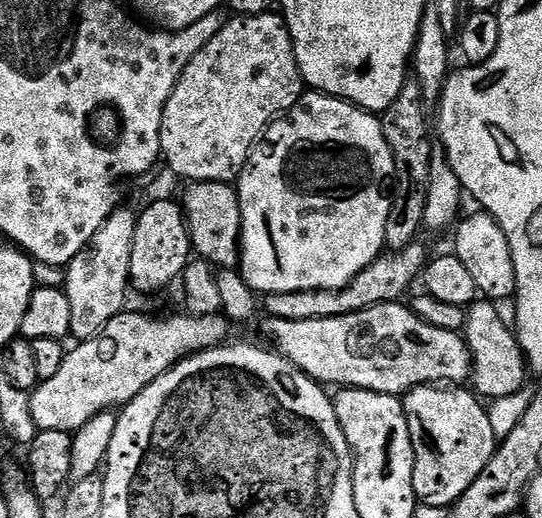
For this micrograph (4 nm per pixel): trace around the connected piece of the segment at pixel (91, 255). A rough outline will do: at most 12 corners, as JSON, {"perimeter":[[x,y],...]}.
{"perimeter":[[127,205],[68,263],[70,329],[92,339],[125,310],[137,212]]}

